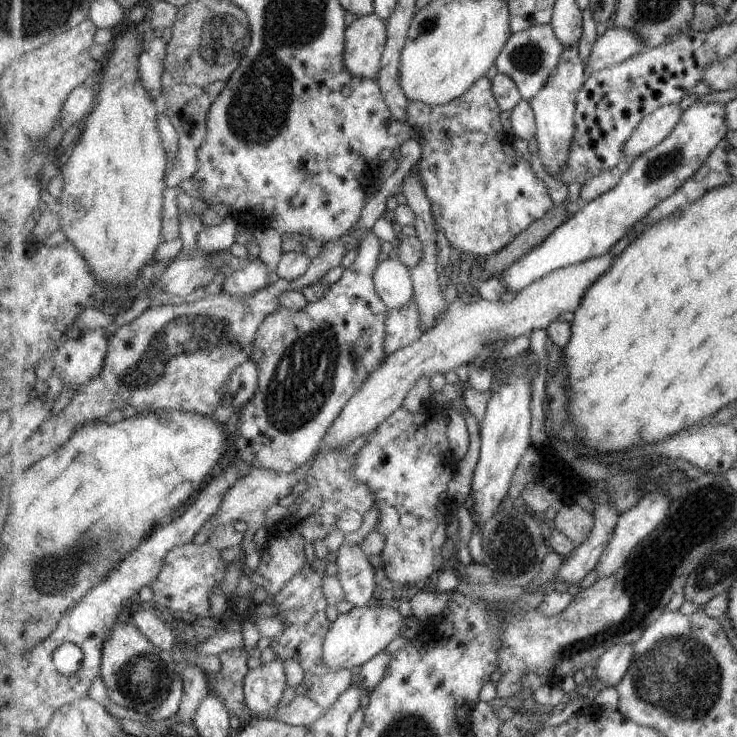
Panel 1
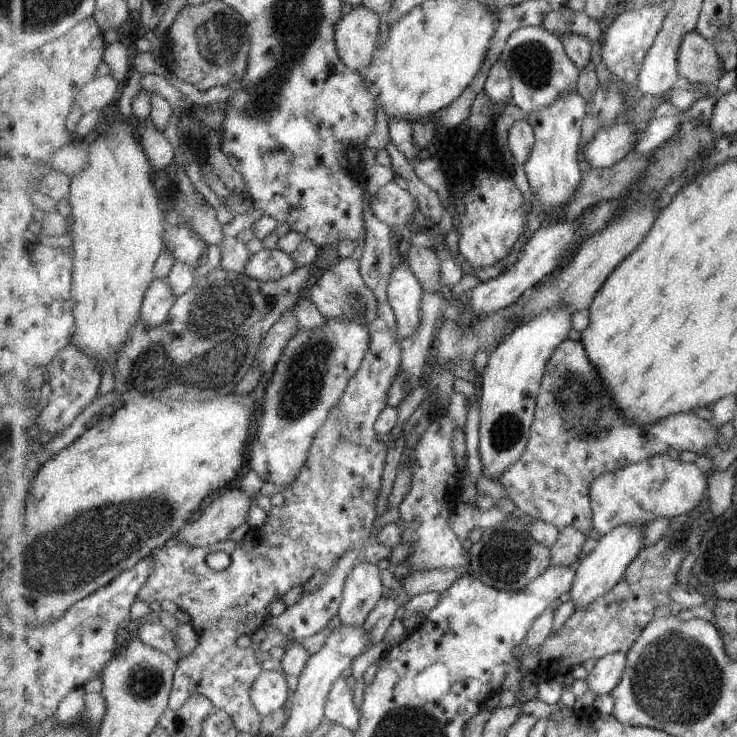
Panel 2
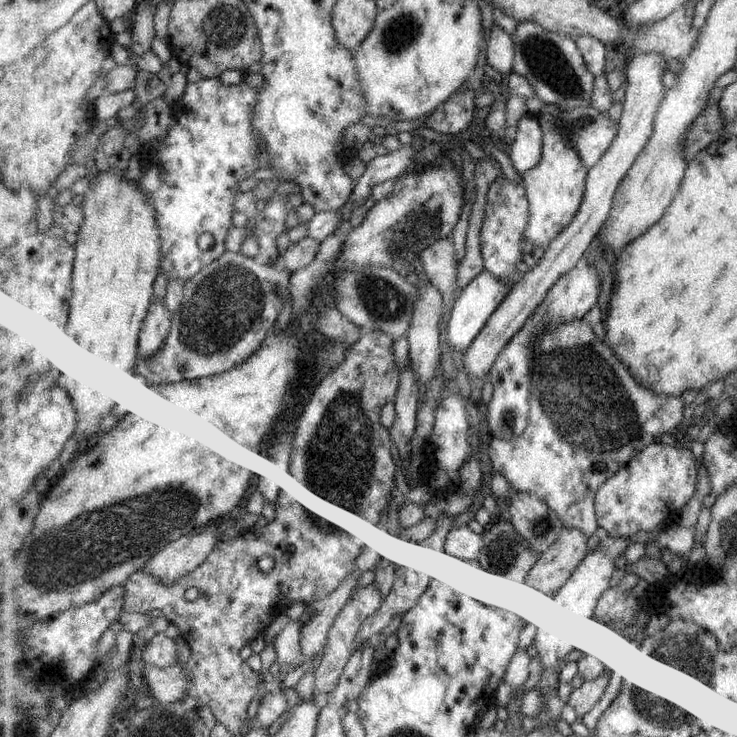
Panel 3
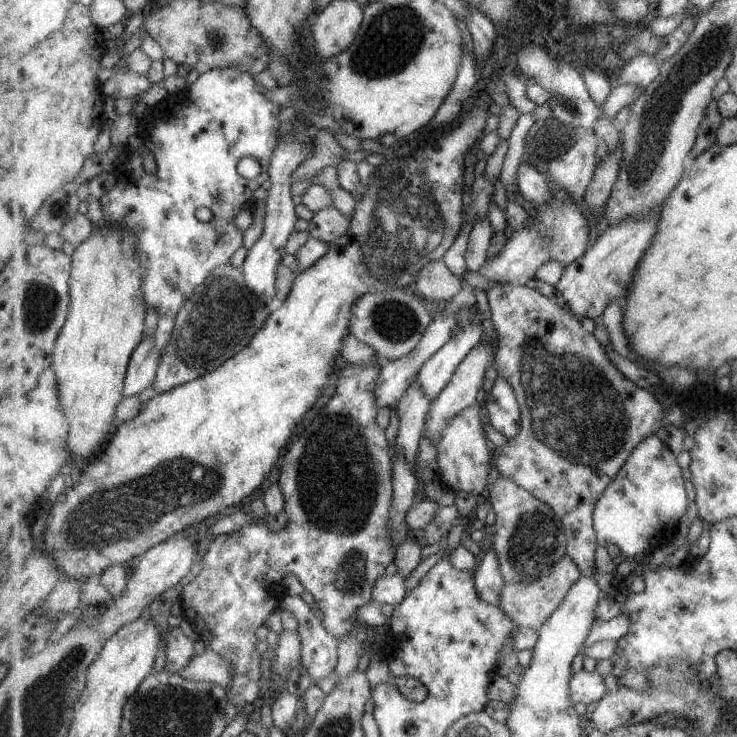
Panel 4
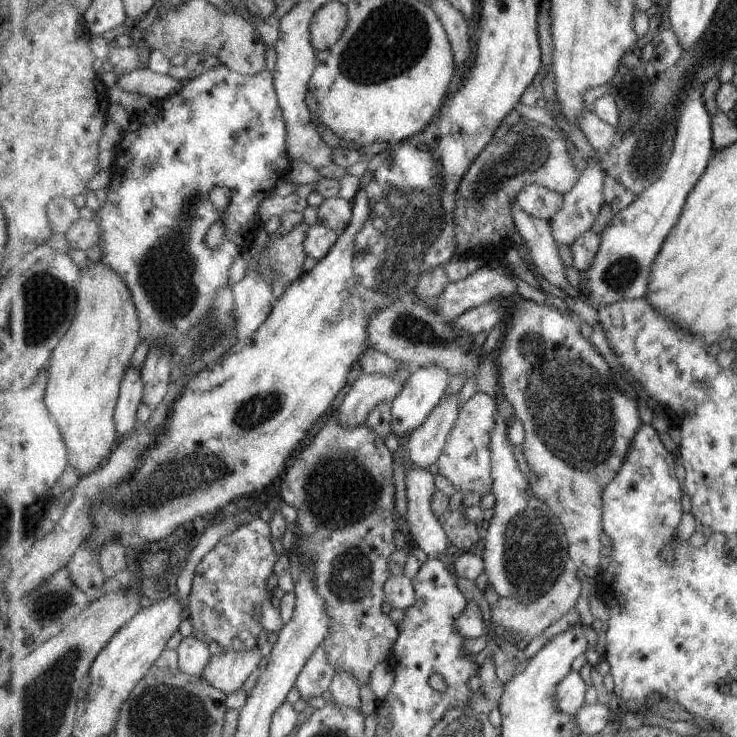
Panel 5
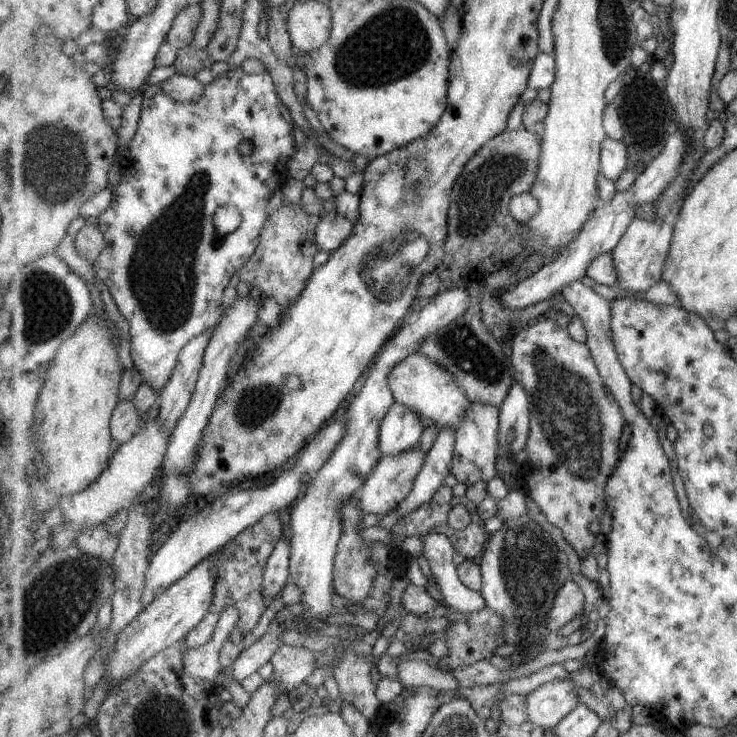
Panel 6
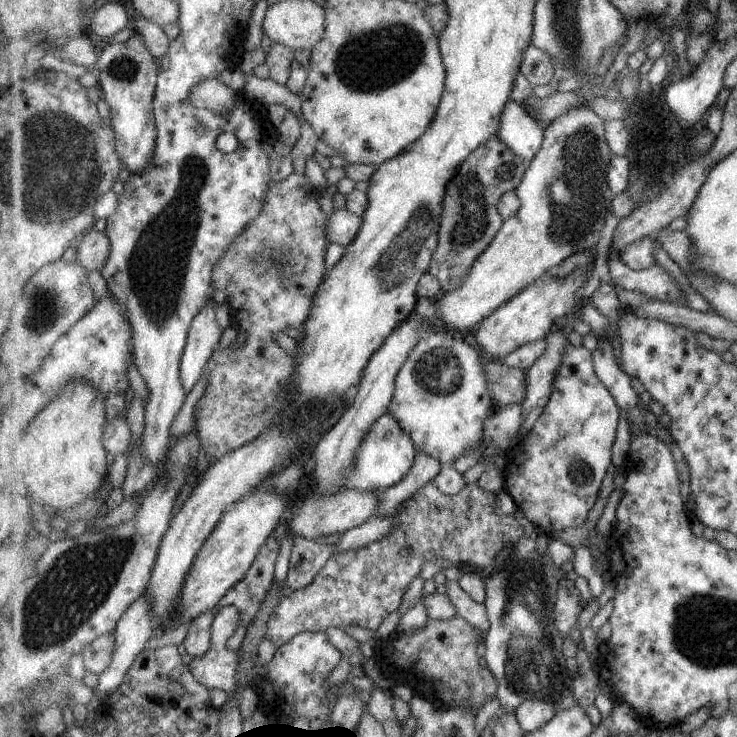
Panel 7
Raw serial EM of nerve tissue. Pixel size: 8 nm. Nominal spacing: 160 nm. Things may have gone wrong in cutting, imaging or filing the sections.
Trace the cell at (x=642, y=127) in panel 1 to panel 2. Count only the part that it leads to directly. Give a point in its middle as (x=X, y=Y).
(x=611, y=144)

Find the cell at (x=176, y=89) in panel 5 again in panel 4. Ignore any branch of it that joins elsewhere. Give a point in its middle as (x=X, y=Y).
(x=126, y=84)

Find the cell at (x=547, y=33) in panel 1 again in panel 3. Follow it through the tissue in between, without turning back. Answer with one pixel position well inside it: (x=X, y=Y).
(x=555, y=65)

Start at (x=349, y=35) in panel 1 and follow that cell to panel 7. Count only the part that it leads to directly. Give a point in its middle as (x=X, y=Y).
(x=300, y=23)

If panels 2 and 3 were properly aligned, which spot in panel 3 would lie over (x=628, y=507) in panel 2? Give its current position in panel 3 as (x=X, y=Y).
(x=632, y=500)

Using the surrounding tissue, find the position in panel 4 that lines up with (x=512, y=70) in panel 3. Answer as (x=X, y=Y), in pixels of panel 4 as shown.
(x=506, y=80)

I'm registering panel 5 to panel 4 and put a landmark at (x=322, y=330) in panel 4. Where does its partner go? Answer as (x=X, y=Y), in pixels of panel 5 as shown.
(x=322, y=330)

